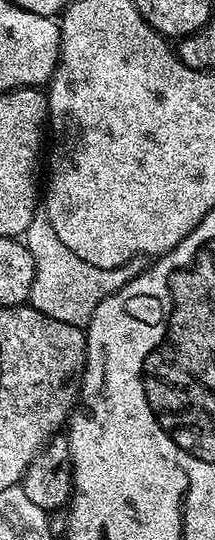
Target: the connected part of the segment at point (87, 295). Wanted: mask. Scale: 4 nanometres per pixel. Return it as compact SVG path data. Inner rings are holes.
M44 214L32 219L22 240L34 258L34 282L30 286L27 303L50 318L58 318L58 322L70 322L70 326L75 328L84 328L102 298L126 286L142 271L136 262L120 268L99 268L90 266L90 262L82 262L82 258L78 258L78 254L66 247L58 234L54 234L54 226L50 226Z

